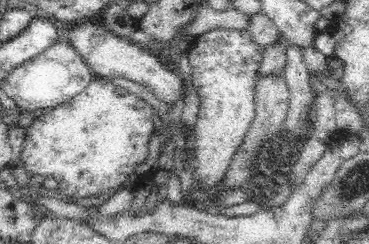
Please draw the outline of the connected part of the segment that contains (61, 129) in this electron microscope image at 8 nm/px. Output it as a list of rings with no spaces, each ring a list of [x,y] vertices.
[[[95,76],[83,92],[71,100],[38,113],[31,126],[26,128],[23,150],[19,156],[21,164],[28,176],[37,177],[36,183],[48,176],[53,176],[57,180],[57,190],[63,196],[85,198],[95,194],[113,195],[121,190],[119,186],[135,172],[135,168],[147,160],[149,140],[153,136],[155,126],[153,116],[149,114],[153,108],[147,108],[145,116],[143,110],[145,110],[143,102],[137,96],[133,96],[129,90],[113,84],[111,79]]]

